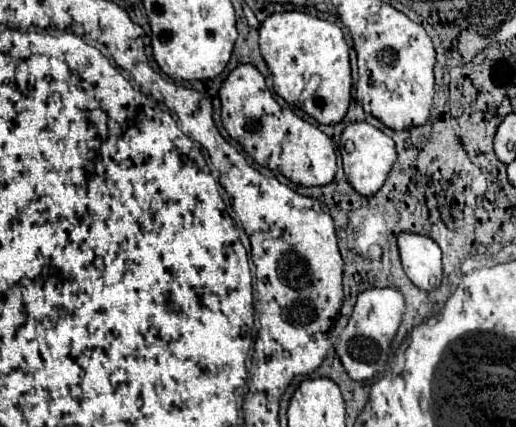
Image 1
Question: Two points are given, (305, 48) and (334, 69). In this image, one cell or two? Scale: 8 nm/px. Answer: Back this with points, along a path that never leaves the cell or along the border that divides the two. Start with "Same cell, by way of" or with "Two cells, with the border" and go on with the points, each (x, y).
Same cell, by way of (324, 63)

